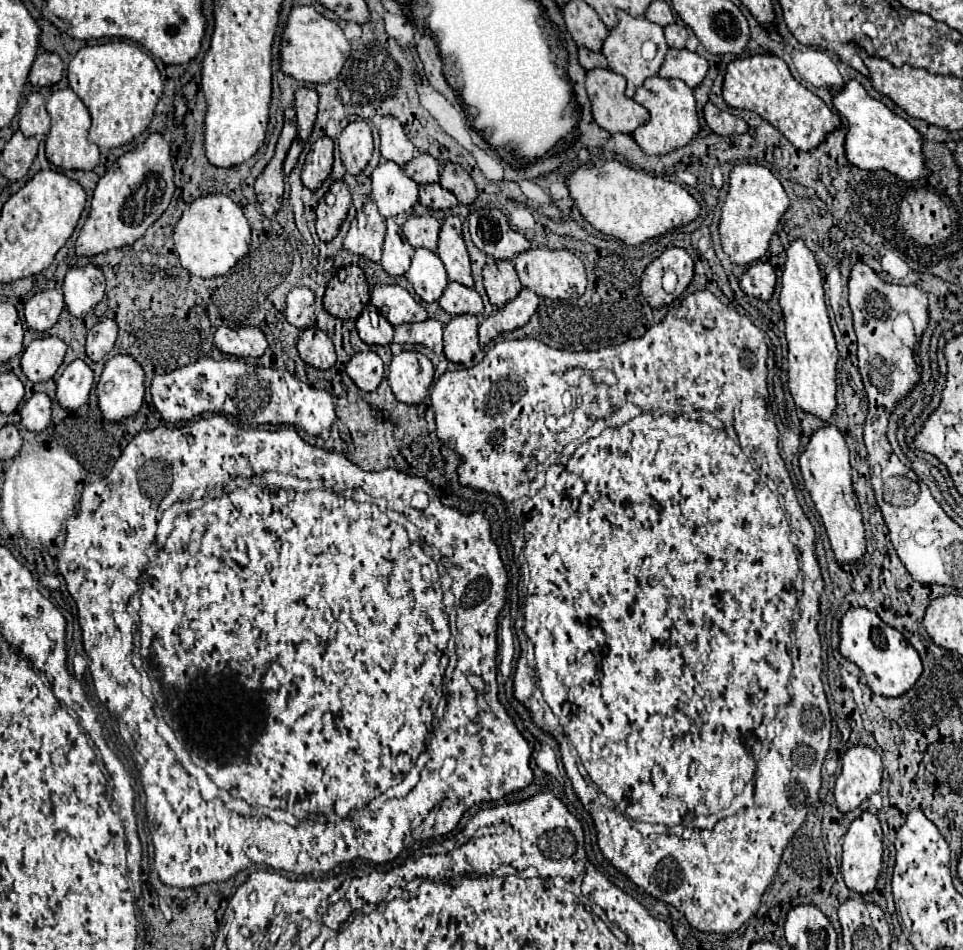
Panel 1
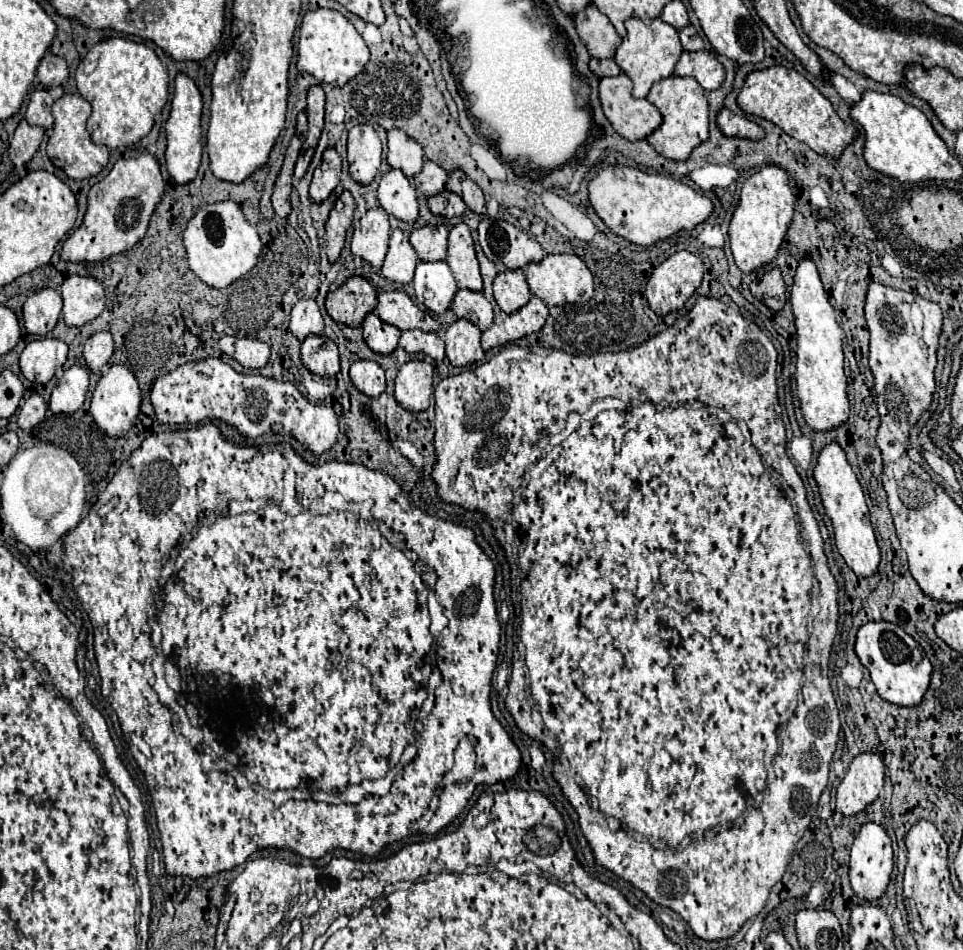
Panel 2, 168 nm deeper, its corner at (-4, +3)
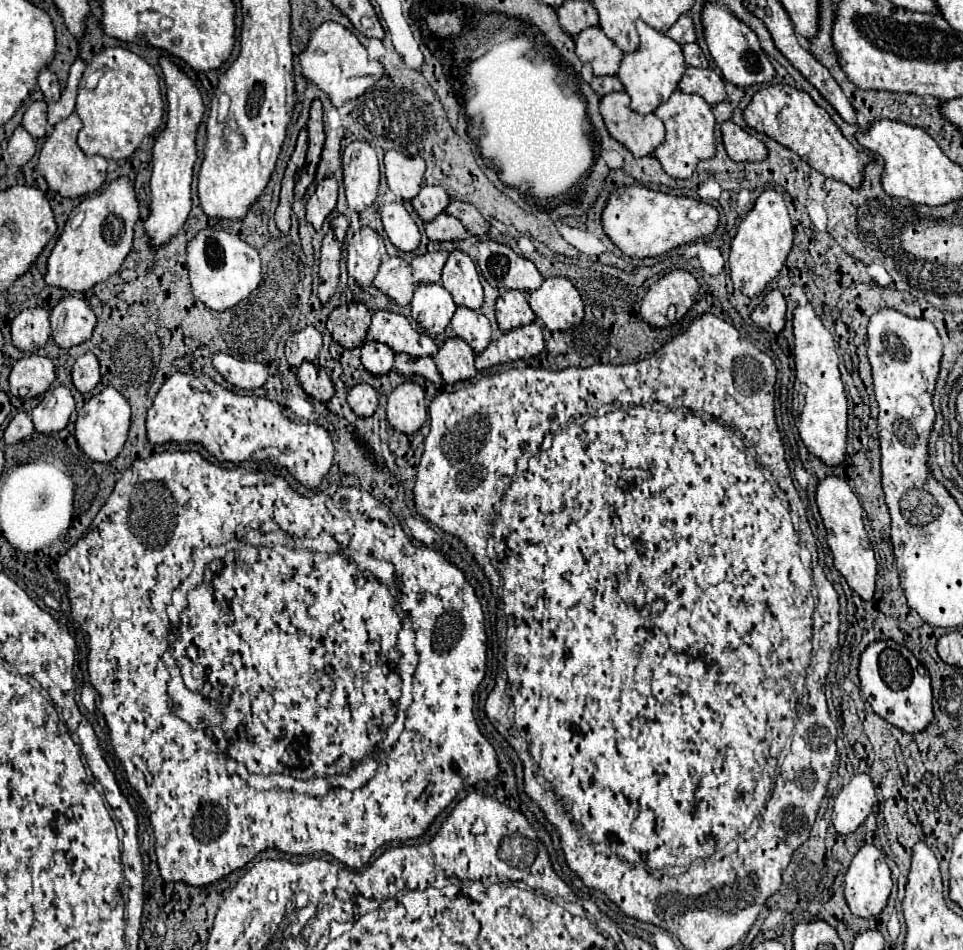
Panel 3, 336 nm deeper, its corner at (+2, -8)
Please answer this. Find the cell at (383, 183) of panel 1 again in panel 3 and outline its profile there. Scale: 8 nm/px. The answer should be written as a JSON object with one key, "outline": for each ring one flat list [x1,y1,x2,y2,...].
{"outline":[[400,200,384,204,380,208,380,218,390,242,396,248,404,252,416,250,416,246,420,244,420,230]]}

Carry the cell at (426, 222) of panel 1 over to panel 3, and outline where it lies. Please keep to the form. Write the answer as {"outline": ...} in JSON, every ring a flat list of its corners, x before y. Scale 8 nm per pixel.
{"outline":[[436,250,436,252,426,252,416,256,410,264,414,274,414,284,440,282,440,274,442,274,446,258,448,258,446,250]]}

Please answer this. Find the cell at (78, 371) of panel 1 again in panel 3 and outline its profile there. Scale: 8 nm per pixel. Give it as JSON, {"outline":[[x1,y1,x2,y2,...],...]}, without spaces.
{"outline":[[56,386,52,392,46,392,42,402,32,410,34,428,42,434,60,432,70,422,72,412,74,412,74,398,70,388]]}

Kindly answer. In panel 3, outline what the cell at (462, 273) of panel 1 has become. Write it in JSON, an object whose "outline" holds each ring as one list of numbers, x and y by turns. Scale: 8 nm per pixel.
{"outline":[[462,250,450,252,442,270,442,286,452,294,456,306,478,310,484,302,476,266,472,258]]}

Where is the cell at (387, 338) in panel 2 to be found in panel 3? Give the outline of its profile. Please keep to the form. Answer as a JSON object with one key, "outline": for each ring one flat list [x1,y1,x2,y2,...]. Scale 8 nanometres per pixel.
{"outline":[[366,340,362,346,362,364,368,372,382,376,388,374,392,364,394,364,394,350,388,344,376,342,376,340]]}

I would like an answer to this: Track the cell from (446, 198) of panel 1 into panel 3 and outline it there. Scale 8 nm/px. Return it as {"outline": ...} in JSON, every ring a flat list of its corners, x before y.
{"outline":[[446,212,438,214,434,220,426,222,426,236,430,240,462,240,462,238,468,238,468,232,466,228,462,226,462,222]]}

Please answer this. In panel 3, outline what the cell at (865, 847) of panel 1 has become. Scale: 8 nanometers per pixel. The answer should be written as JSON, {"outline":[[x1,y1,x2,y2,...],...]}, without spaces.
{"outline":[[866,842,856,852,856,856,850,862,848,872,844,874,844,896,846,896,846,902,852,910,852,914,862,916,862,918,872,918,872,916,880,914,890,896,890,888,892,888,892,878,890,878,890,868,886,864,884,852,878,850,874,844]]}

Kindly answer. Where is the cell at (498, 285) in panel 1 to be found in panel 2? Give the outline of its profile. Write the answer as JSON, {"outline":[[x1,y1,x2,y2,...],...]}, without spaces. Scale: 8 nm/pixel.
{"outline":[[522,269,502,271,494,279,494,299,504,313,514,313,530,301,532,293,528,289]]}

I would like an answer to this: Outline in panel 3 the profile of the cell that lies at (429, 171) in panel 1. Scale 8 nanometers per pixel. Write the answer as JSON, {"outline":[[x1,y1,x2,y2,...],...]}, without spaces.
{"outline":[[424,184,420,188,420,194,412,198,412,206,424,222,430,222,440,212,444,212,448,202,450,202,450,196,446,194,446,190,440,186,430,186,430,184]]}

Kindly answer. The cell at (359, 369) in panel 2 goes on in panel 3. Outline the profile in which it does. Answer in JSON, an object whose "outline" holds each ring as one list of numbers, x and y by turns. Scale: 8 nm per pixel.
{"outline":[[356,384,348,392,348,404,358,416,372,416,378,406,378,392,370,384]]}

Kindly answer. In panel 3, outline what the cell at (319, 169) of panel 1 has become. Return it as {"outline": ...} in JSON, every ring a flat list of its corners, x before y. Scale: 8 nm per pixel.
{"outline":[[328,176,316,186,316,192,310,196,306,204,306,220,316,230,322,228,326,216,334,210,336,198,338,198,338,182,334,176]]}

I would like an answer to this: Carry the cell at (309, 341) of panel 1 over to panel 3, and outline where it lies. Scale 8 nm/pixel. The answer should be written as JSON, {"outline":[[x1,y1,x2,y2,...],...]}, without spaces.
{"outline":[[304,360,298,366,298,384,306,390,306,394,310,394,316,400,330,400,334,396,334,386,330,376,326,374,326,370,314,362]]}

